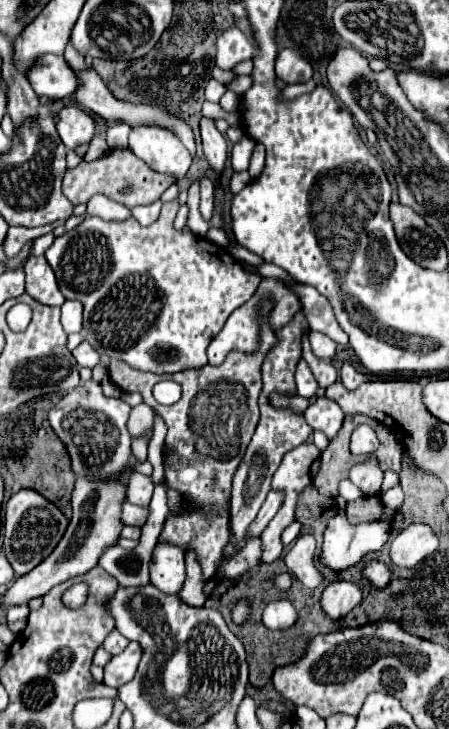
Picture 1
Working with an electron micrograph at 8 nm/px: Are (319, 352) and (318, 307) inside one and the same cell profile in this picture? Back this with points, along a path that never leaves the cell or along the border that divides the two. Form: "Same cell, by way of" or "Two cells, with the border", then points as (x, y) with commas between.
Two cells, with the border (311, 331), (321, 332), (322, 334), (328, 336), (328, 338), (331, 338), (334, 342), (336, 342), (339, 350)

